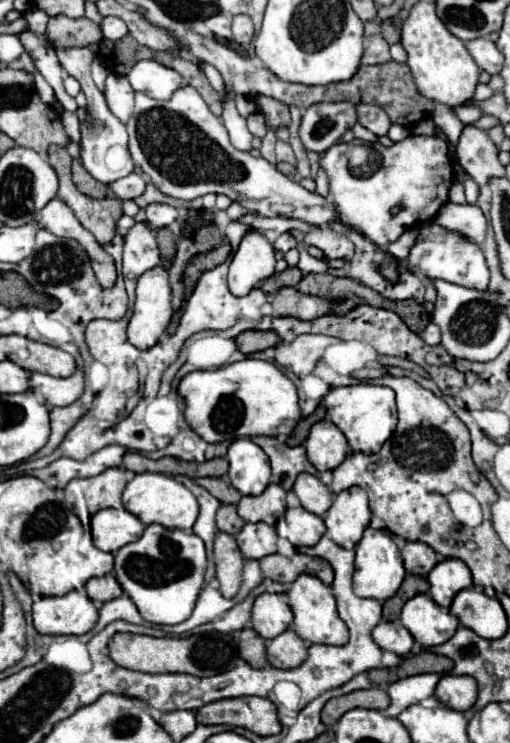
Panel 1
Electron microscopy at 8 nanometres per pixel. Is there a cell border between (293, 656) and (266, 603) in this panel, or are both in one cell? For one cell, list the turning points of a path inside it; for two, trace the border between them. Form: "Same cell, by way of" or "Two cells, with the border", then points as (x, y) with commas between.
Two cells, with the border (266, 641), (272, 640), (273, 638), (279, 636), (279, 634), (285, 632), (285, 630), (290, 629)

